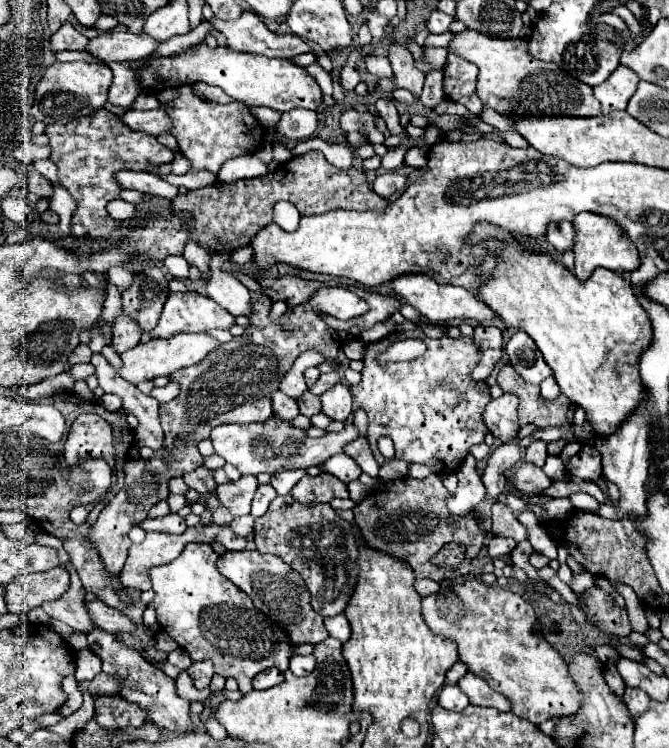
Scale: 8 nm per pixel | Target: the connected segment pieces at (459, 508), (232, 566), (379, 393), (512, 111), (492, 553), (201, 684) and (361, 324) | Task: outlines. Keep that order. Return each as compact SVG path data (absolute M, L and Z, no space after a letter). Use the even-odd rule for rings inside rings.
M468 454L464 466L458 470L458 488L446 500L448 510L452 516L466 516L484 500L484 496L486 496L486 490L474 466L474 456Z
M240 550L240 552L226 552L218 558L218 570L224 578L244 590L254 606L262 610L270 620L274 620L294 644L312 642L318 644L328 638L328 630L324 626L324 618L314 612L310 604L310 592L302 580L302 576L288 566L282 558L274 554L262 554L258 550Z
M392 332L386 338L368 344L364 350L364 368L362 368L362 380L358 386L352 386L352 396L354 396L354 406L364 408L364 412L368 414L368 442L370 448L374 452L374 458L384 464L386 458L380 454L378 450L378 438L380 436L390 436L396 448L396 456L400 460L408 460L408 462L418 462L424 466L434 468L436 472L456 472L458 470L458 460L462 456L468 454L470 446L484 442L484 436L488 432L484 420L482 420L482 412L486 408L486 404L492 400L490 398L490 390L486 382L474 382L470 378L470 370L474 368L474 364L478 362L480 352L476 350L472 338L460 338L460 340L452 340L448 336L432 340L428 336L416 334L416 332ZM402 338L422 338L428 346L428 350L410 360L410 362L396 362L396 364L378 364L376 362L376 352L384 350L384 346L390 346Z
M462 30L454 34L448 52L474 62L480 70L478 74L478 98L484 106L490 106L498 114L510 118L530 118L530 116L598 116L600 102L592 96L592 88L584 82L568 76L564 70L550 62L532 58L526 52L526 40L500 40L488 38L474 30Z
M492 536L486 542L486 550L488 550L490 558L500 558L504 554L510 554L514 550L514 546L516 546L516 542L512 538L496 538L496 536Z
M202 660L202 662L194 662L188 668L188 674L194 680L196 688L206 688L214 676L214 664L210 660Z
M364 292L362 298L370 304L370 310L348 322L348 330L352 336L358 336L364 328L374 326L374 322L382 322L382 318L390 318L392 312L396 312L400 308L400 302L392 296L382 296L376 292Z

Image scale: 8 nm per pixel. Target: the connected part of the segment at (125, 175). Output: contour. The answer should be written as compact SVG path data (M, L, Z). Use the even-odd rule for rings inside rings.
M120 172L118 176L118 182L122 188L130 188L130 190L140 190L144 194L150 194L150 196L160 196L164 200L174 200L178 196L178 188L168 184L166 180L162 180L160 176L156 174L150 174L150 172Z

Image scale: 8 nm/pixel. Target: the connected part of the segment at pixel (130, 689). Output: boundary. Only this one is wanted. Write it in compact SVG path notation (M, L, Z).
M94 626L94 630L88 632L86 636L88 636L88 648L102 660L102 670L118 674L120 678L124 678L122 680L122 684L124 684L122 686L122 696L128 702L134 702L142 710L146 710L148 716L152 718L152 722L158 722L158 726L162 726L164 730L170 730L170 732L188 732L188 730L192 730L190 702L178 696L176 684L168 674L164 674L160 668L146 662L138 654L138 650L122 644L118 636L108 634L98 626Z

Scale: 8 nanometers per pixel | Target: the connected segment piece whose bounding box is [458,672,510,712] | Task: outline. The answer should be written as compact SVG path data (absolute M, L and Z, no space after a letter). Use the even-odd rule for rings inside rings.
M468 672L464 678L458 680L458 688L470 698L470 704L474 706L492 706L502 712L510 710L510 700L500 692L492 690L486 680L482 680L472 672Z

